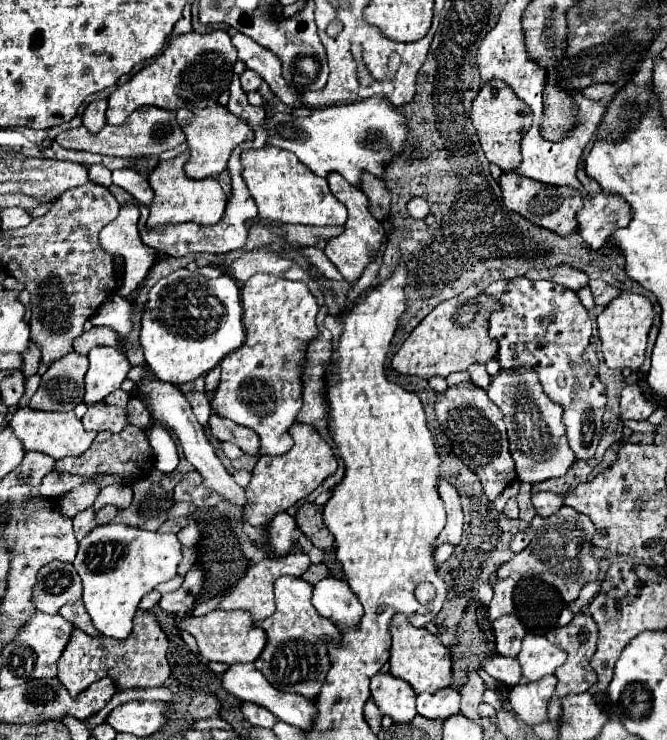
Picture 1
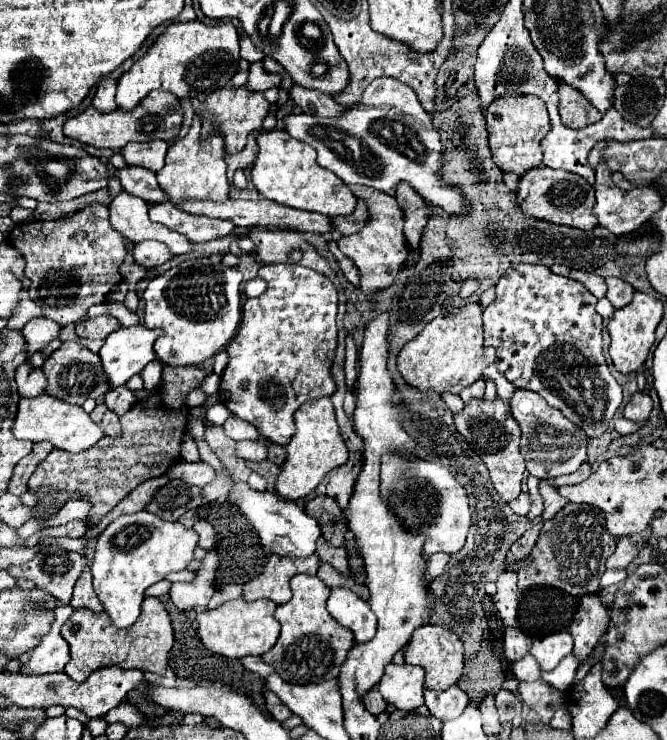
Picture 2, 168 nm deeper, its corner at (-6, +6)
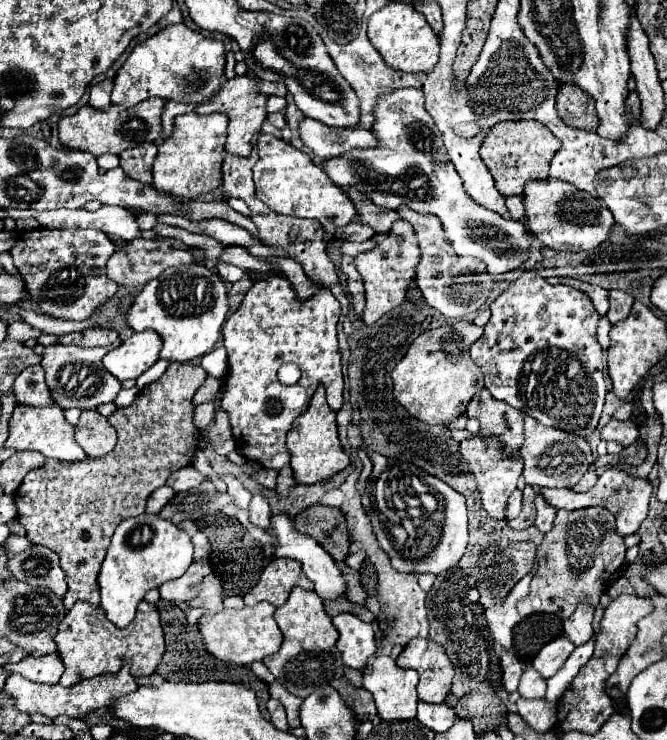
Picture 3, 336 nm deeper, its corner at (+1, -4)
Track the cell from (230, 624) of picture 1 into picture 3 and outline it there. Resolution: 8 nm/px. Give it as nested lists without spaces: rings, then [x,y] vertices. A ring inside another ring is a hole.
[[[259,603],[255,607],[243,609],[223,609],[215,615],[203,615],[199,619],[199,633],[205,641],[207,651],[219,661],[231,661],[235,665],[251,665],[267,655],[273,655],[281,647],[281,631],[273,619],[275,607],[269,603]]]

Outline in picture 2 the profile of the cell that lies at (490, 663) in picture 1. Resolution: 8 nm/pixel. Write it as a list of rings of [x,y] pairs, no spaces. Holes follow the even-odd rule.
[[[530,653],[522,661],[516,661],[516,665],[512,665],[512,671],[514,671],[514,677],[518,681],[538,681],[538,679],[542,679],[542,669]]]

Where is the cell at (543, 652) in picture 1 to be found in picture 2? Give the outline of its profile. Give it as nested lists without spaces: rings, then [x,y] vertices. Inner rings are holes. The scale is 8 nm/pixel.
[[[560,631],[544,639],[534,639],[530,653],[536,657],[542,671],[552,671],[568,653],[572,653],[572,647],[572,635],[568,631]]]

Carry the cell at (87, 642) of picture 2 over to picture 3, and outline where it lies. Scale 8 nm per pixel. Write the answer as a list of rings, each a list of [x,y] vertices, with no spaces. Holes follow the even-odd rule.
[[[85,601],[75,603],[75,607],[71,607],[71,611],[63,617],[59,631],[55,635],[55,643],[65,665],[65,673],[59,681],[59,685],[63,687],[75,685],[83,679],[97,677],[101,673],[117,673],[125,661],[131,663],[133,677],[149,677],[155,673],[165,653],[159,613],[155,605],[149,605],[145,601],[139,603],[135,621],[131,621],[125,629],[113,627],[113,623],[105,619],[101,607],[93,607]]]

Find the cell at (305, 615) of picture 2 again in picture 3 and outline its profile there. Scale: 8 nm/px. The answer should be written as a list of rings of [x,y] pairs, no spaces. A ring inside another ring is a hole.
[[[293,587],[285,605],[275,611],[275,621],[283,633],[281,649],[275,655],[263,659],[267,669],[275,675],[277,683],[281,683],[289,693],[305,699],[317,687],[327,687],[333,681],[343,677],[343,659],[337,651],[337,629],[331,623],[331,617],[323,609],[323,601],[315,591],[305,591],[301,587]]]

